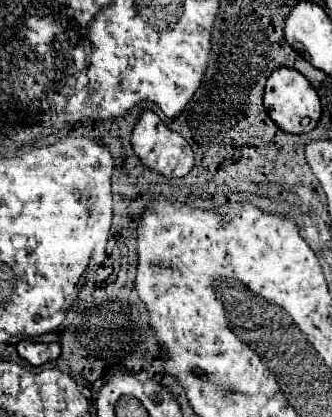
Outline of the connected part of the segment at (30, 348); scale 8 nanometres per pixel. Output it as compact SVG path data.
M21 340L16 345L16 349L18 355L34 367L40 367L48 361L54 361L60 355L60 345L58 343L33 343L32 341Z

